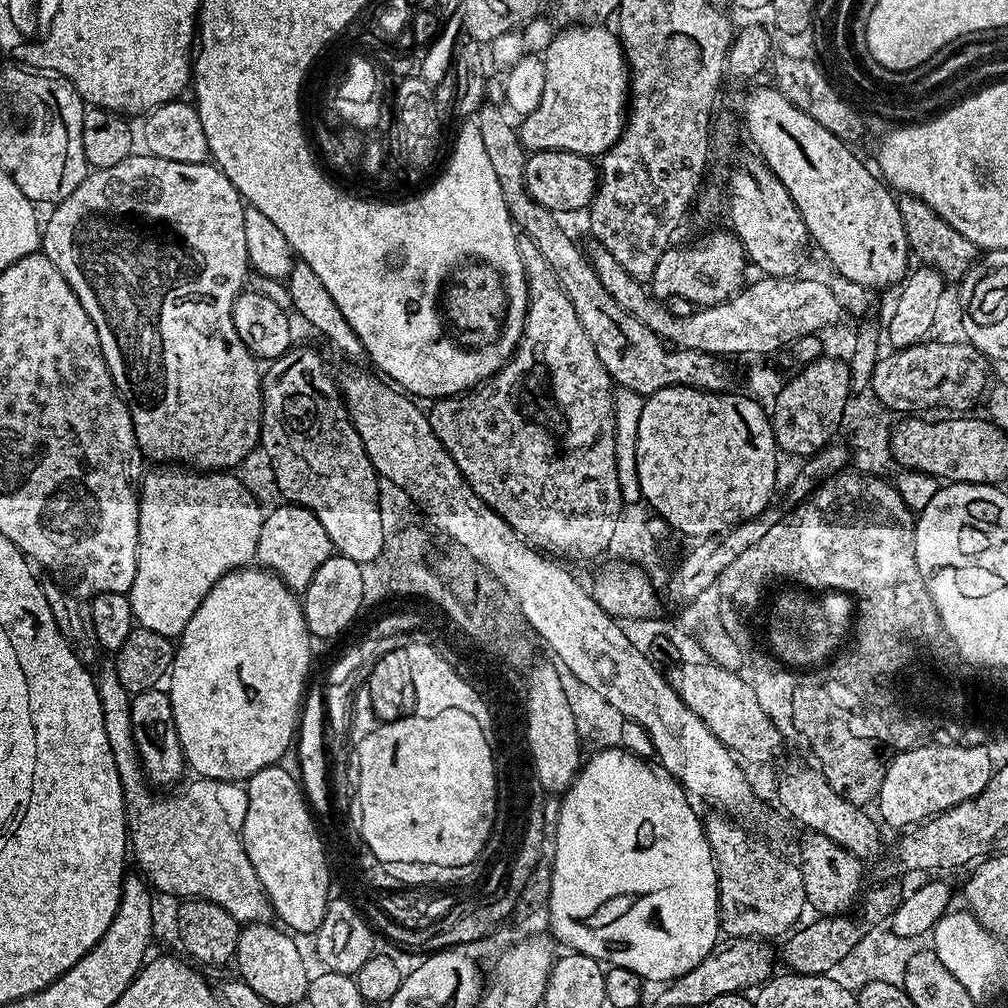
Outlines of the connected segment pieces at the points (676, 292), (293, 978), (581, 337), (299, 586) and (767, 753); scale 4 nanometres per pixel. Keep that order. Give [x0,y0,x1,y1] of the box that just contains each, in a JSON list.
[[650,232,746,306],[234,922,310,1006],[426,235,622,560],[254,502,333,594],[667,662,782,764]]

